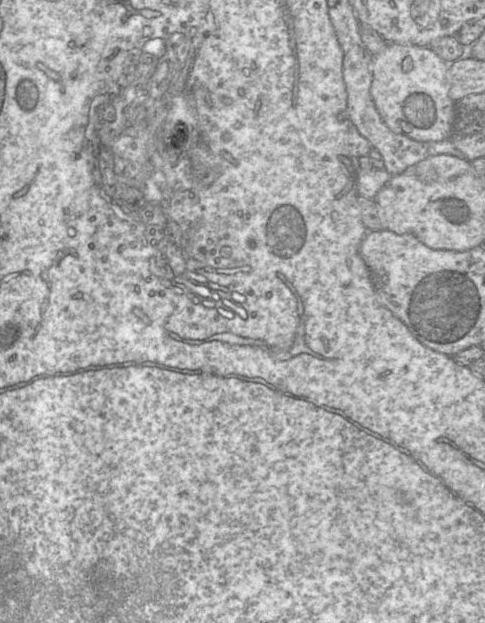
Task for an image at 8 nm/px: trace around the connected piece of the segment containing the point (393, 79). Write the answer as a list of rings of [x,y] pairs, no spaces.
[[[388,43],[383,51],[373,56],[370,93],[382,120],[391,131],[421,143],[449,139],[455,102],[449,97],[448,66],[431,48],[409,44]]]

